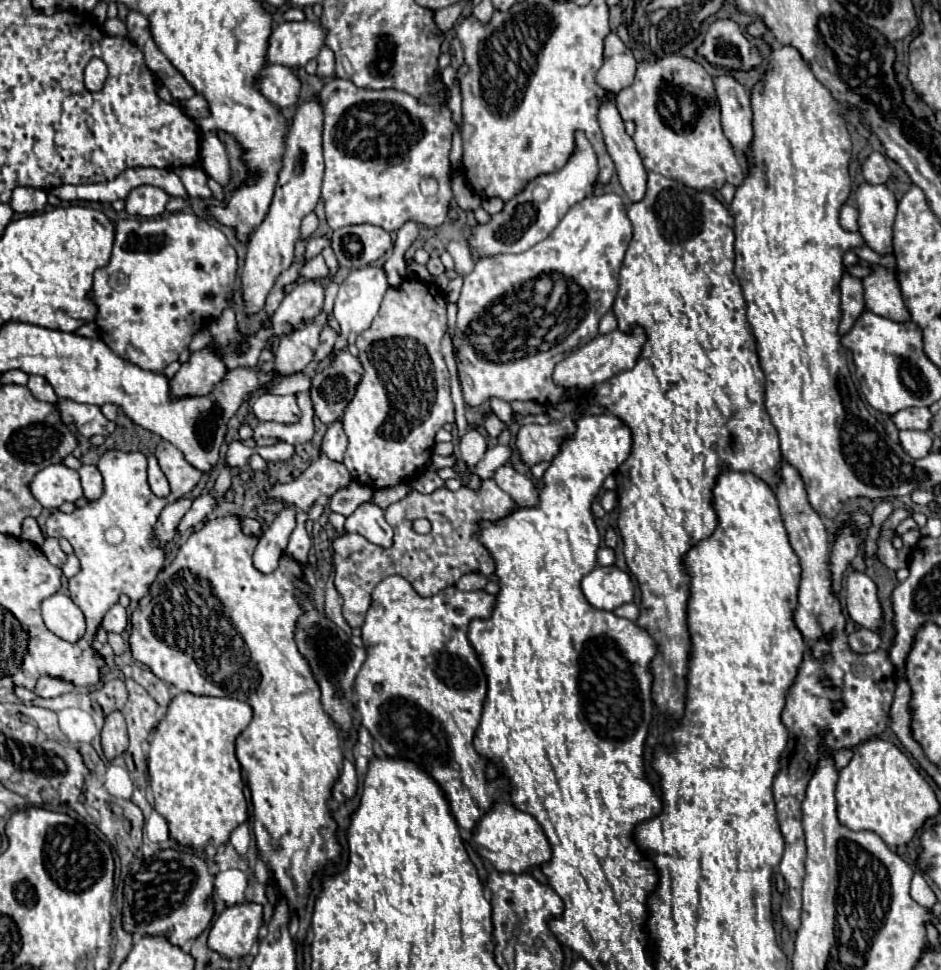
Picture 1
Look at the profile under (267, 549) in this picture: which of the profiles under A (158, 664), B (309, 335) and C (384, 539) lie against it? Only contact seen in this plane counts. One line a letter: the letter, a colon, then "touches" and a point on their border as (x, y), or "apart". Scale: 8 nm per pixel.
A: touches (259, 569)
B: apart
C: apart

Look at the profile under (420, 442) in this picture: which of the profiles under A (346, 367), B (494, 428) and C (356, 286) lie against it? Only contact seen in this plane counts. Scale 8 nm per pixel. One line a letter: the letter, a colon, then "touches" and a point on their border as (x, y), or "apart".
A: touches (355, 386)
B: apart
C: touches (375, 314)

